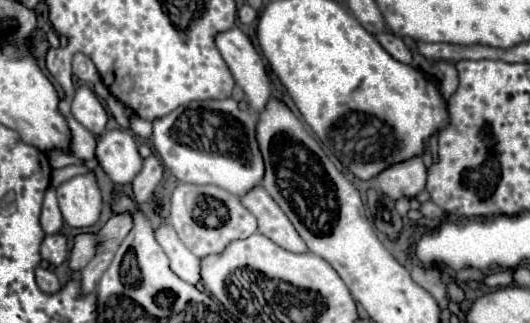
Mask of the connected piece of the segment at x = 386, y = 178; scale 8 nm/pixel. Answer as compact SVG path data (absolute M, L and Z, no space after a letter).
M422 156L408 158L404 162L392 164L376 176L376 182L386 196L398 200L402 196L412 198L426 186L426 166Z

